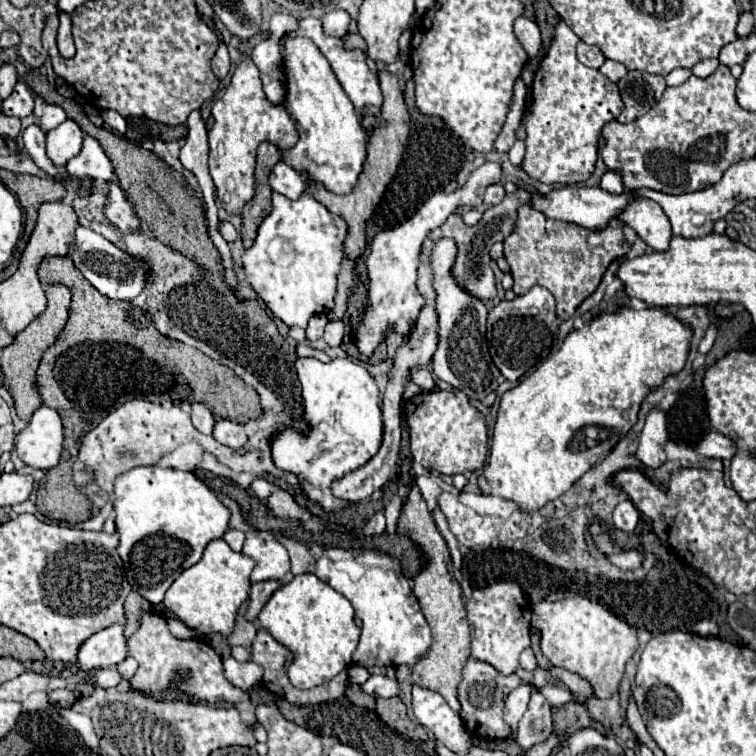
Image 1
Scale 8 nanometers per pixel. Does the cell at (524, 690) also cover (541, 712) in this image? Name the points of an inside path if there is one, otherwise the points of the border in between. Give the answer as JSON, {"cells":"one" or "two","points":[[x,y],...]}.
{"cells":"two","points":[[515,740],[517,736],[519,721],[521,721],[523,715],[525,714],[525,711],[528,709],[530,696],[532,695],[534,689]]}

